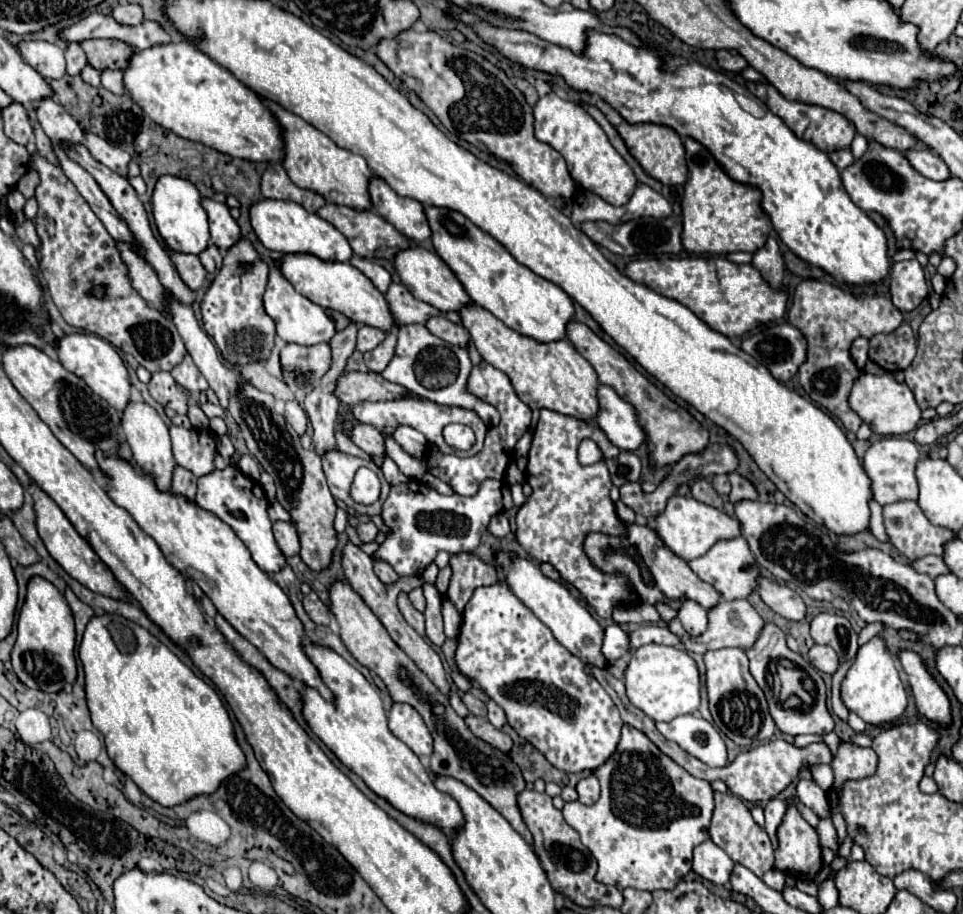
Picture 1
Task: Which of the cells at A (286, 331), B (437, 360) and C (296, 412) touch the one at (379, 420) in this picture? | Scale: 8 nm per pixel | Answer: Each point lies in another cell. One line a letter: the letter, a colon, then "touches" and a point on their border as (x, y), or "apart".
A: apart
B: touches (452, 405)
C: apart

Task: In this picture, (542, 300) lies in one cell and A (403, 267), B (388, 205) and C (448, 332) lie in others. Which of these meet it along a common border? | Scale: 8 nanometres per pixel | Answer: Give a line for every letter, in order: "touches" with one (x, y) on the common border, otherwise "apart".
A: touches (452, 272)
B: touches (428, 223)
C: apart

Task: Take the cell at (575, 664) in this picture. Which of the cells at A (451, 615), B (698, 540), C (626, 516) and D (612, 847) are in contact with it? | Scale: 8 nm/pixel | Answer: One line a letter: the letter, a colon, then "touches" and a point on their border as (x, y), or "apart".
A: touches (460, 626)
B: apart
C: apart
D: touches (613, 752)

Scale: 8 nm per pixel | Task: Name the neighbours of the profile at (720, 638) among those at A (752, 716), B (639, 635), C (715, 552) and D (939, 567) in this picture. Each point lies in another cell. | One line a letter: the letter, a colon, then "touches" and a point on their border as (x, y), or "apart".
A: touches (726, 646)
B: touches (674, 634)
C: touches (734, 599)
D: apart

